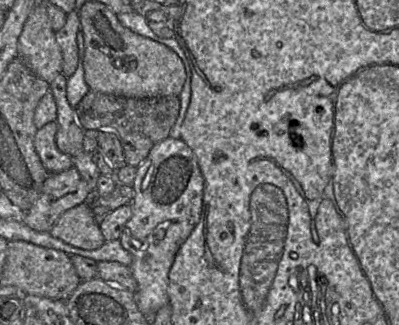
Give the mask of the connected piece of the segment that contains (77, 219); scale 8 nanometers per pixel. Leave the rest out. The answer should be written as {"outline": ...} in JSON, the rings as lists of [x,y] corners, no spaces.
{"outline":[[[88,203],[66,211],[50,230],[51,236],[84,250],[97,250],[105,243]]]}

